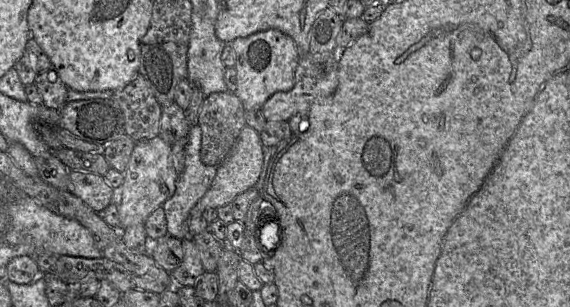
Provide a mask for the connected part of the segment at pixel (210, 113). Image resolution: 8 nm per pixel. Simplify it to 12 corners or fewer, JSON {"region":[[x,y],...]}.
{"region":[[229,91],[204,99],[200,159],[218,167],[246,126]]}

